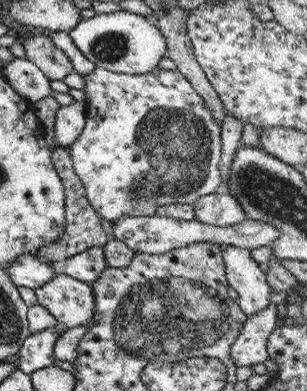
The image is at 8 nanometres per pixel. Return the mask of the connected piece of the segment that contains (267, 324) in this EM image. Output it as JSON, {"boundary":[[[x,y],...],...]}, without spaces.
{"boundary":[[[269,304],[263,312],[249,316],[230,347],[231,358],[237,366],[251,366],[267,360],[269,336],[277,328],[277,306]]]}

